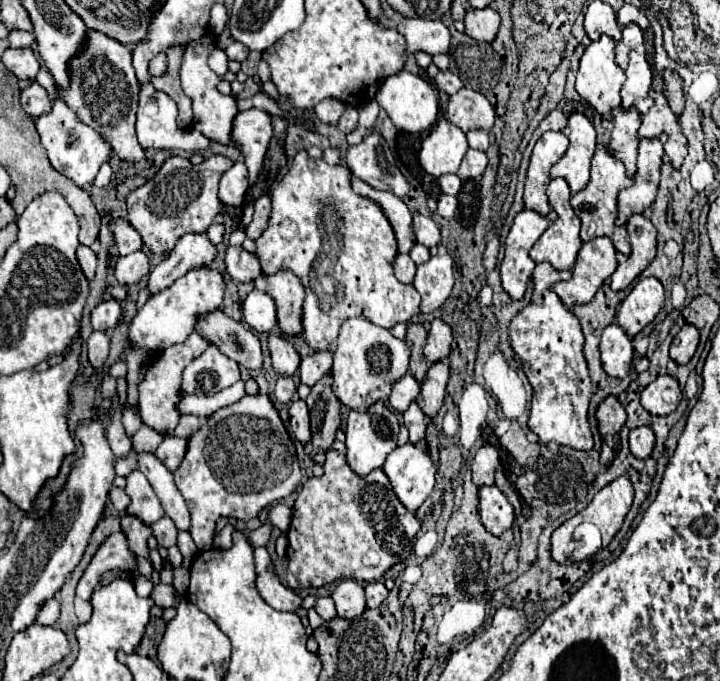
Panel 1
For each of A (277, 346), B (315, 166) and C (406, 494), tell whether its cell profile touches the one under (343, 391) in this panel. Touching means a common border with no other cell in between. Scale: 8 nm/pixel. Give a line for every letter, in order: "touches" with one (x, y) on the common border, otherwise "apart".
A: apart
B: touches (356, 316)
C: apart

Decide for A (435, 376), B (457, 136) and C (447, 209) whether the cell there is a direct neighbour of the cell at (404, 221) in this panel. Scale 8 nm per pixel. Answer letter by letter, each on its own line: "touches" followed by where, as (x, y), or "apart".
A: apart
B: apart
C: apart

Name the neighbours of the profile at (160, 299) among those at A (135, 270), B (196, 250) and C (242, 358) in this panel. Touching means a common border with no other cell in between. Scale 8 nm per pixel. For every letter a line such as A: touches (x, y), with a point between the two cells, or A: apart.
A: apart
B: touches (179, 277)
C: touches (205, 316)

